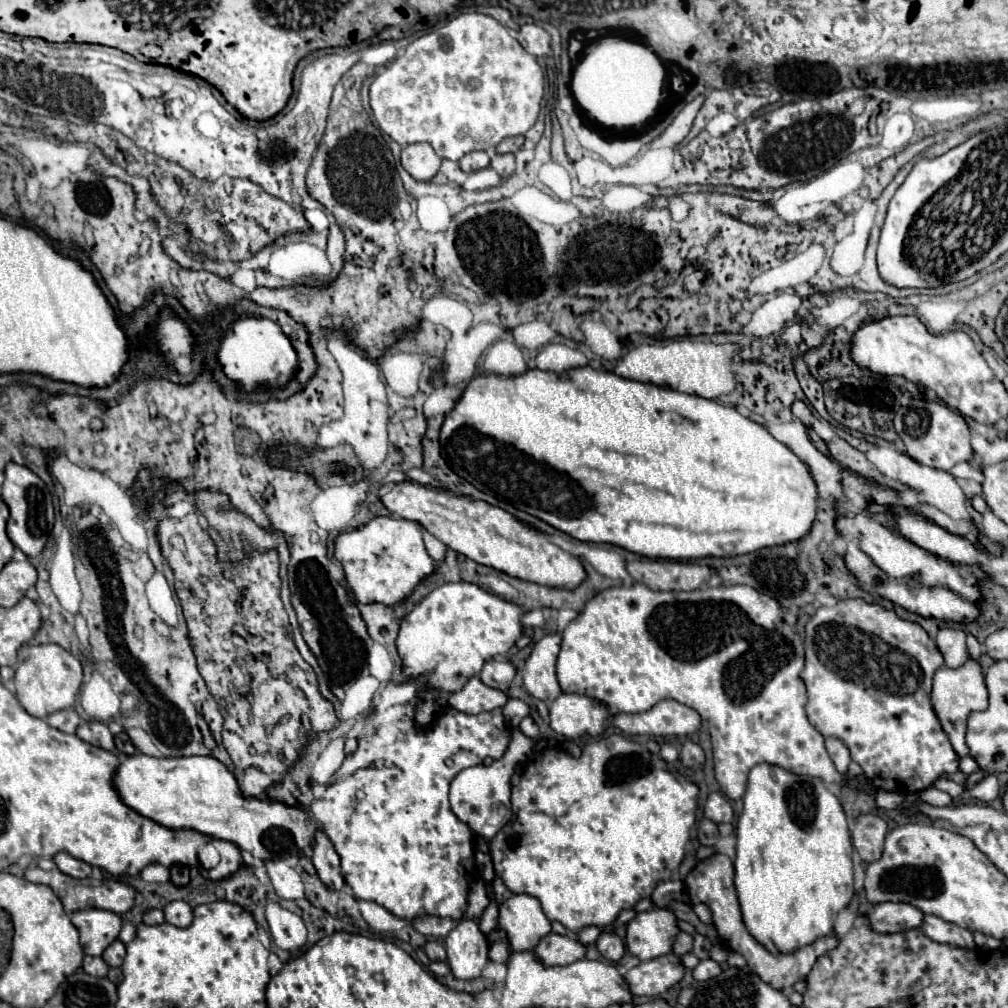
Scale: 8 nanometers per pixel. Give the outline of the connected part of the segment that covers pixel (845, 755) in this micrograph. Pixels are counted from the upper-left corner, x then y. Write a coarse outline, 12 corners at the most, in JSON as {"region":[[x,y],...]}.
{"region":[[827,738],[825,746],[835,768],[845,774],[851,762],[847,750],[837,738]]}

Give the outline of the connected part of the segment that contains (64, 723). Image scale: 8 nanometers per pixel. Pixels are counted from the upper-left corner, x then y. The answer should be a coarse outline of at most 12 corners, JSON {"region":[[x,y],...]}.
{"region":[[73,708],[47,718],[53,728],[75,734],[81,718]]}

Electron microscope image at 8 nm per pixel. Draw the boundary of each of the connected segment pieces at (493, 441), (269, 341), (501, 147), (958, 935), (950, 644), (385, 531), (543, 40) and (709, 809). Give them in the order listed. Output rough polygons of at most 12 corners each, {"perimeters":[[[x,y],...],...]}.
{"perimeters":[[[591,366],[475,376],[455,474],[581,542],[799,540],[807,466]],[[245,316],[217,354],[243,390],[285,386],[297,354],[283,330]],[[523,136],[505,138],[495,152],[509,154],[523,146]],[[925,916],[921,930],[935,942],[975,948],[973,934],[939,916]],[[941,628],[935,640],[945,666],[959,668],[969,660],[965,634]],[[377,516],[335,556],[363,604],[401,602],[437,566],[417,522]],[[537,24],[519,28],[521,46],[551,56],[551,36]],[[711,792],[705,816],[713,822],[731,822],[733,808],[721,792]]]}

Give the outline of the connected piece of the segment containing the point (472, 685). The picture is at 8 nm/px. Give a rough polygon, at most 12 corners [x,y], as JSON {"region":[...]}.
{"region":[[477,676],[449,706],[465,714],[503,708],[505,692],[485,686]]}

